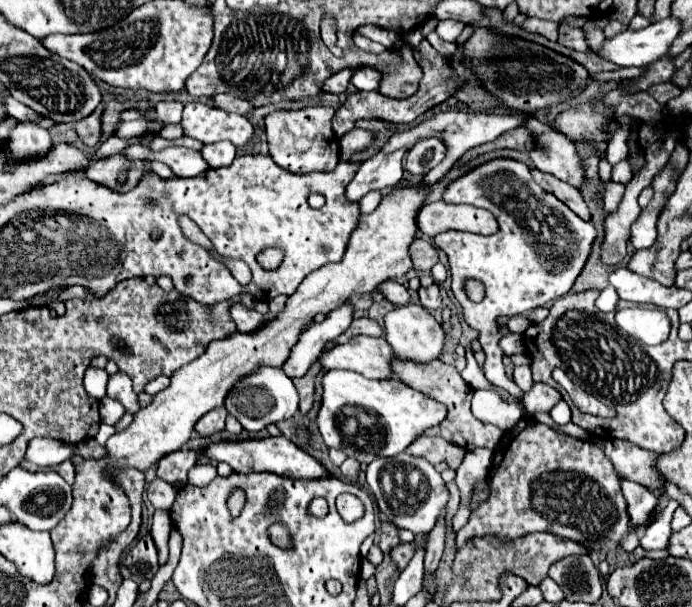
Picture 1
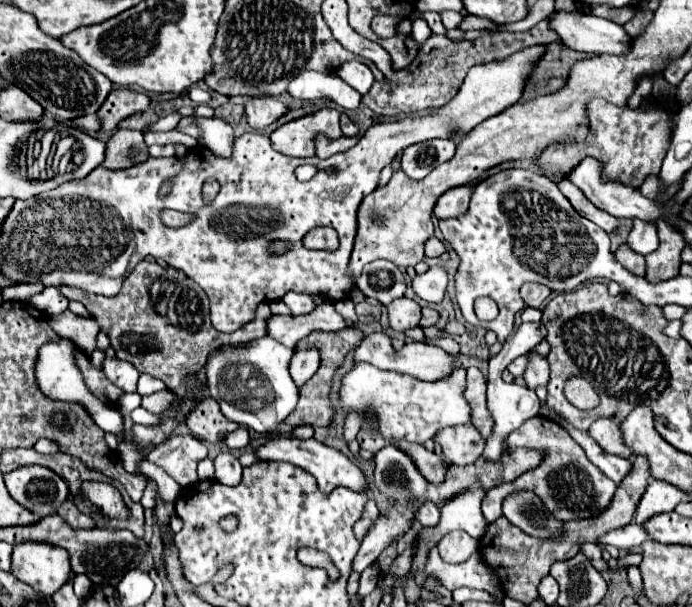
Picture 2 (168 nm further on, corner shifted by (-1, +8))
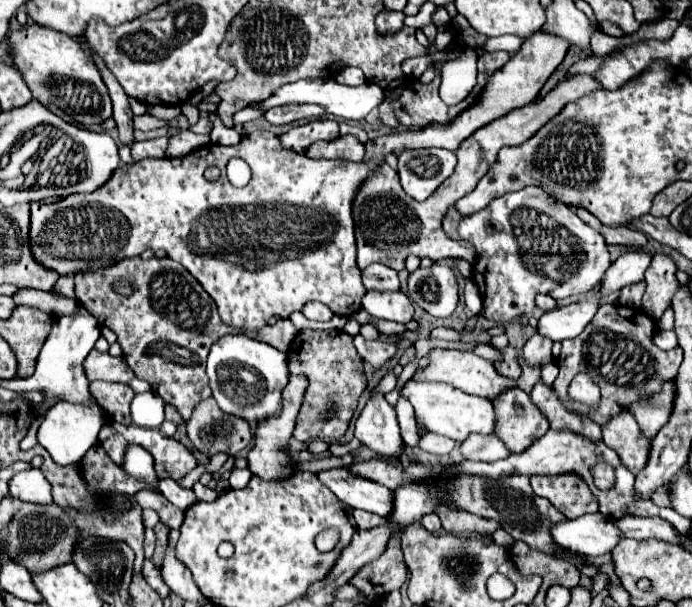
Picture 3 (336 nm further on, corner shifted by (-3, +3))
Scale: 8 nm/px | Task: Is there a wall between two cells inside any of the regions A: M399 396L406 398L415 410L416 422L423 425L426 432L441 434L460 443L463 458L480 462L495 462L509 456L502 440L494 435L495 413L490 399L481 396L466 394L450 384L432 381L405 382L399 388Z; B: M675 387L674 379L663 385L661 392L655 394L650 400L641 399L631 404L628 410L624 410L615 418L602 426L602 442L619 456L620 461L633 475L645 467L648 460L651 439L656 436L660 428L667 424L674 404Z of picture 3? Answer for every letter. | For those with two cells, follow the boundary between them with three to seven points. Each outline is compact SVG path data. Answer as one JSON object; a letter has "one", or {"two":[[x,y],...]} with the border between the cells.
{"A":{"two":[[491,434],[472,432],[459,442]]},"B":{"two":[[628,410],[632,413],[640,432],[650,440]]}}

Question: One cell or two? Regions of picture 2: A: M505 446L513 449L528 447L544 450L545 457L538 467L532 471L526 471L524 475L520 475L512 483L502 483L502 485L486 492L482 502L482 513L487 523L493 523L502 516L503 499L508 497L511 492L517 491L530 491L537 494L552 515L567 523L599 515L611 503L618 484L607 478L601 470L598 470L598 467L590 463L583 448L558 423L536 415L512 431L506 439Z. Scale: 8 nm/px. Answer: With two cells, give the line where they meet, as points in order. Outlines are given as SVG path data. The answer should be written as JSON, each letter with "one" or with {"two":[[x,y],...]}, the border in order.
{"A":"one"}

